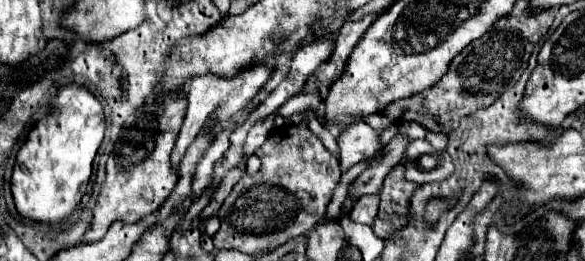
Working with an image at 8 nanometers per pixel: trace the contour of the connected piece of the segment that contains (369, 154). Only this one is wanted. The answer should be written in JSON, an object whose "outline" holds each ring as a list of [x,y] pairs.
{"outline":[[[365,122],[343,128],[337,138],[337,144],[341,148],[341,156],[339,156],[341,168],[347,170],[353,164],[367,160],[367,158],[373,158],[379,150],[383,150],[379,136],[381,136],[381,132],[373,130]]]}

